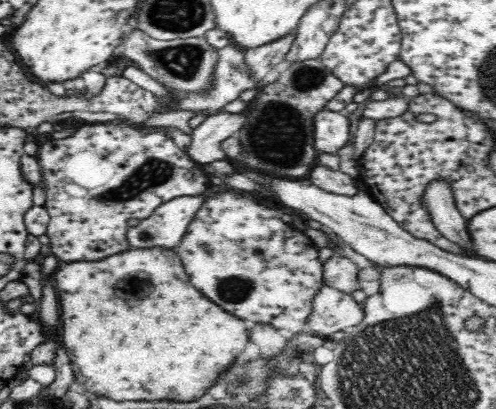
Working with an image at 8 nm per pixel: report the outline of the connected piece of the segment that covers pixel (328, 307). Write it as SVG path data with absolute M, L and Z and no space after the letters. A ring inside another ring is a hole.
M325 287L316 295L314 312L306 321L309 331L329 338L335 331L356 326L365 319L363 303L358 303L351 293Z

